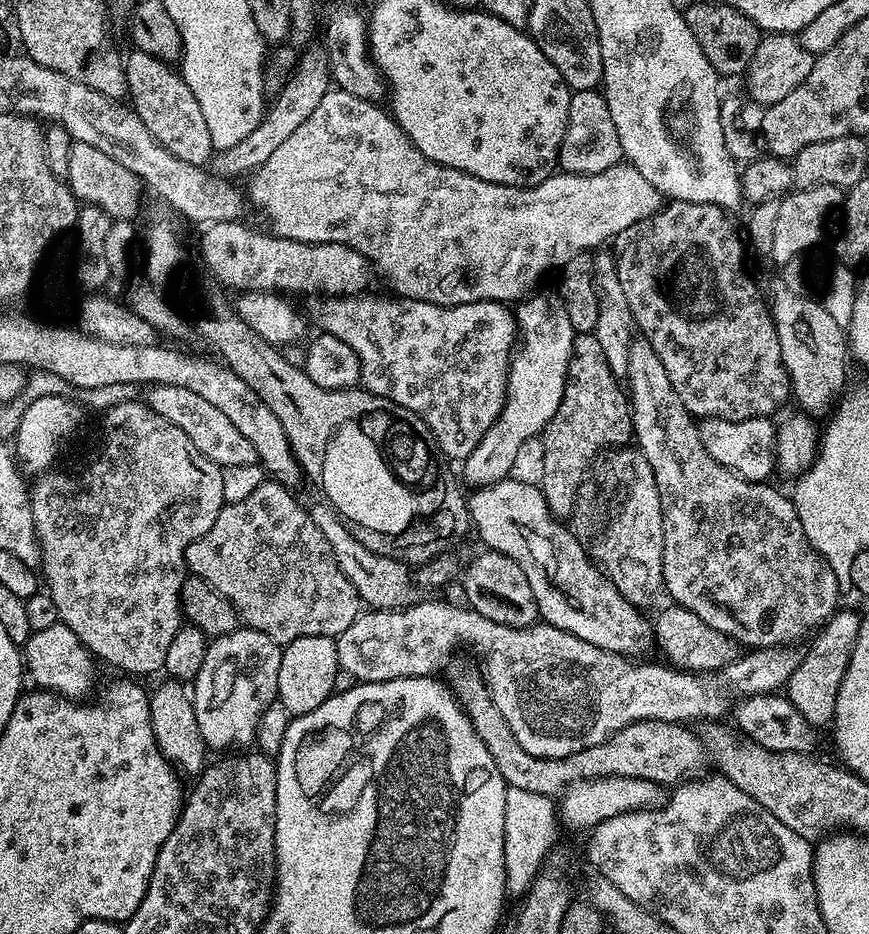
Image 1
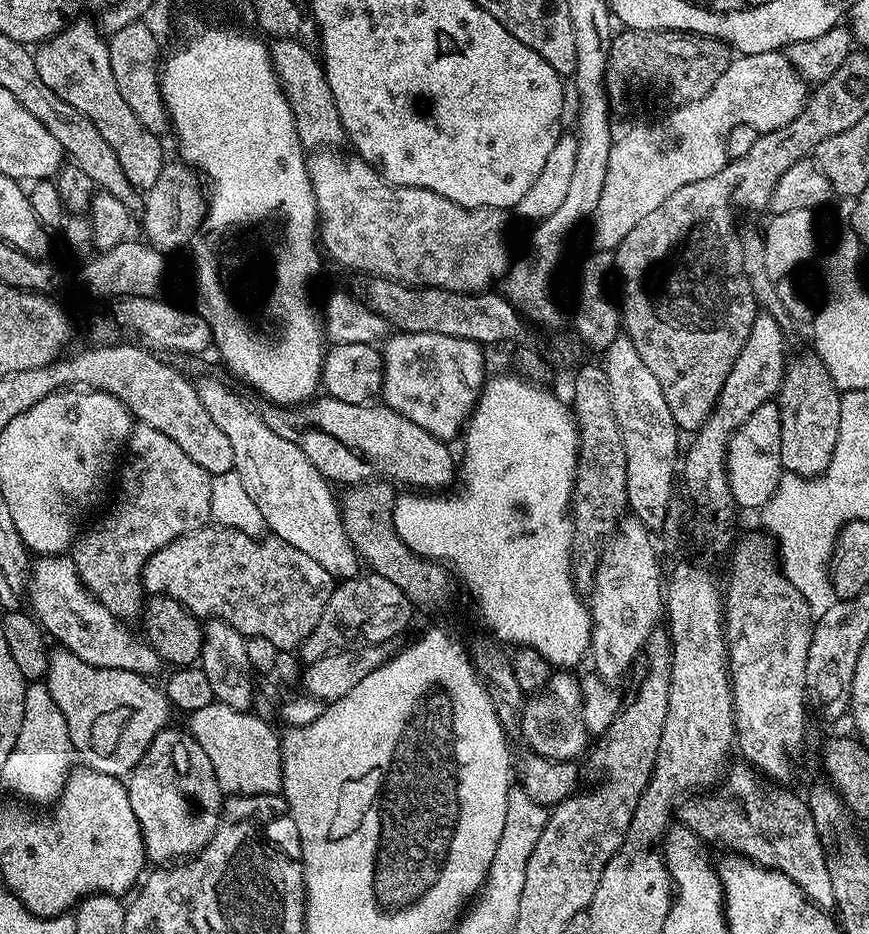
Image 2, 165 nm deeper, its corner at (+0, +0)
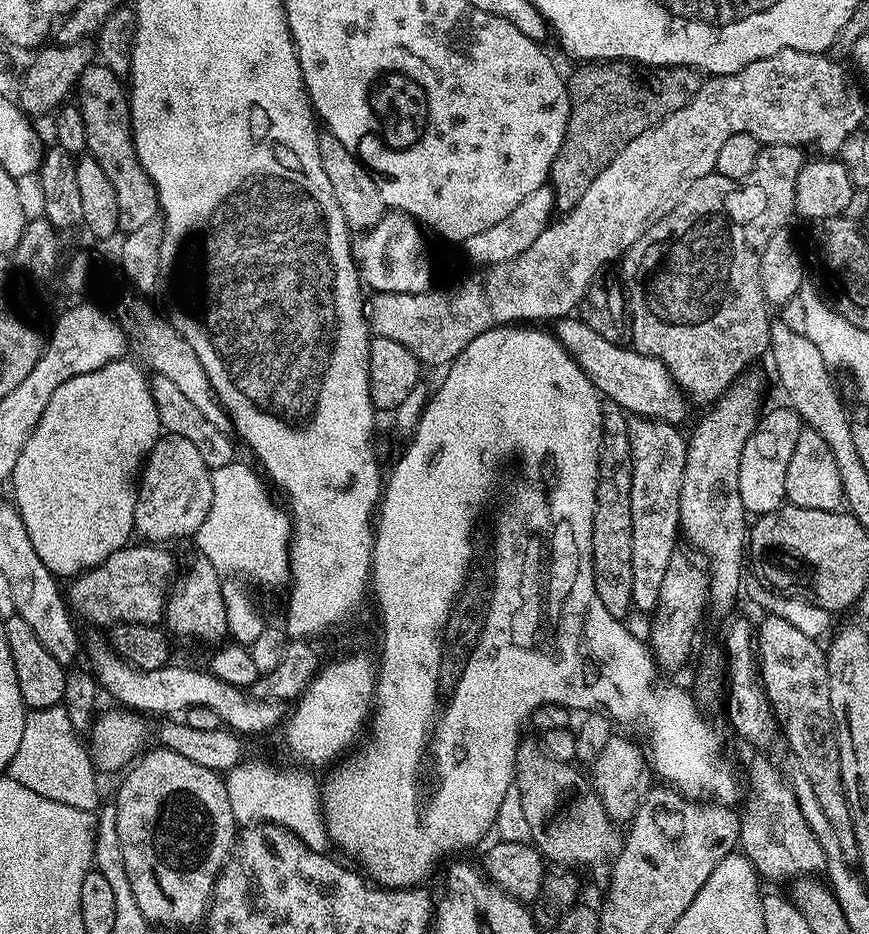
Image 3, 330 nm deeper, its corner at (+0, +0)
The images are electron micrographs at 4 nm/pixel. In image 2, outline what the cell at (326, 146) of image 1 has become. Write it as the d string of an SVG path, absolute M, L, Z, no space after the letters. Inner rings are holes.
M325 146L313 151L307 157L308 177L312 180L312 189L316 199L316 209L320 212L318 221L318 238L322 243L325 253L328 252L340 264L345 264L348 268L357 268L360 272L370 272L373 277L388 277L390 280L397 280L401 284L411 286L423 286L425 288L444 288L446 291L459 292L465 294L487 293L492 283L503 281L509 272L510 259L508 260L508 248L500 244L500 239L504 236L504 216L505 213L498 208L474 208L466 209L460 204L450 202L438 194L434 194L425 188L406 188L403 186L393 186L384 179L383 175L369 161L361 160L359 155L343 156L340 152L334 152L331 147Z

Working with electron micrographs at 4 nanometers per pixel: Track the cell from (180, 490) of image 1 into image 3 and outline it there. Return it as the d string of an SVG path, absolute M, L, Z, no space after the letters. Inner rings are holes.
M171 434L161 435L148 453L138 476L133 525L148 542L168 542L179 536L195 537L206 522L214 498L212 473L202 462L202 454L189 440Z

